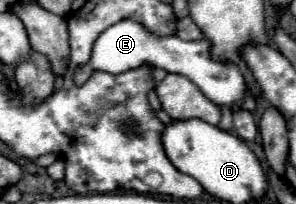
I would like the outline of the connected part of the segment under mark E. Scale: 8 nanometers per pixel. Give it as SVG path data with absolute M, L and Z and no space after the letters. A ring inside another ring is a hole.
M122 19L122 21L114 23L112 27L108 27L104 33L100 33L100 37L94 43L90 63L76 69L76 83L82 85L88 79L88 75L96 69L118 75L118 73L148 65L148 67L156 67L156 69L164 69L168 73L188 77L216 105L238 107L242 103L244 95L248 93L248 87L246 87L246 81L244 81L240 67L232 65L232 63L212 61L210 59L210 45L206 39L184 41L184 39L178 39L178 37L172 39L172 37L174 35L166 35L166 37L156 35L134 19Z

